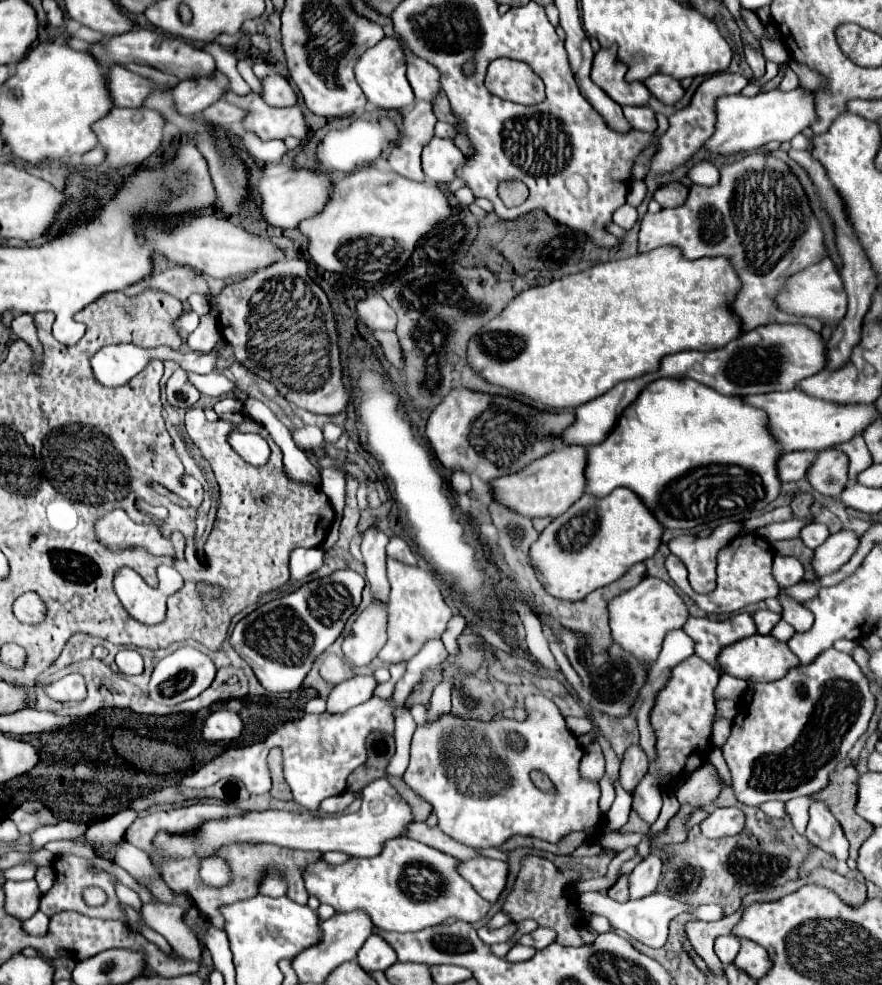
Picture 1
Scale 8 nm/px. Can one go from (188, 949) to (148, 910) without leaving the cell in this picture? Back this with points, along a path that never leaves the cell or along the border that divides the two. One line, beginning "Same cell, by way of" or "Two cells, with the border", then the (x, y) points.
Same cell, by way of (172, 928)

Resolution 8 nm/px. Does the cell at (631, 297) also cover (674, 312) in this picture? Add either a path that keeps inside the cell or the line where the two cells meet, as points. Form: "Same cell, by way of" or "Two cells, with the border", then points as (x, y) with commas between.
Same cell, by way of (664, 299)

